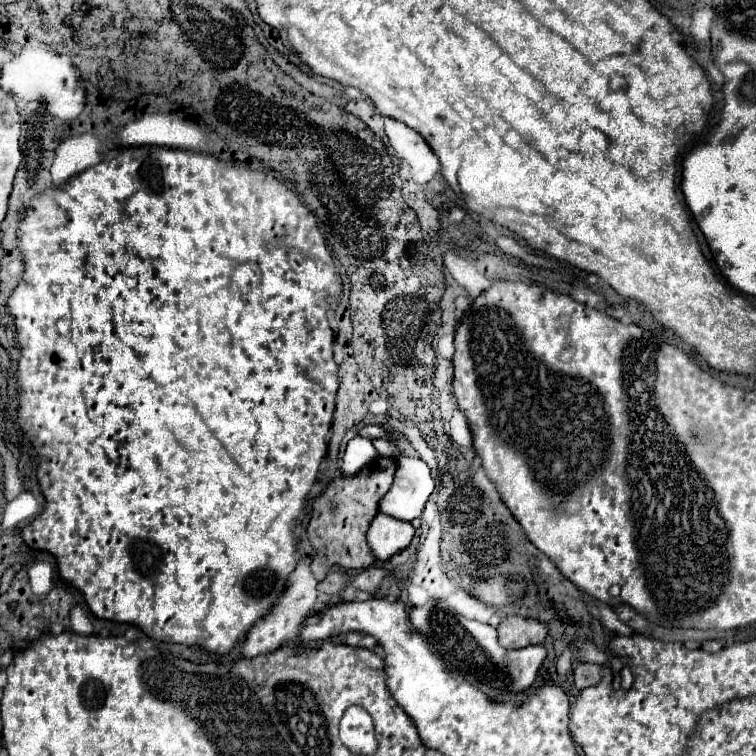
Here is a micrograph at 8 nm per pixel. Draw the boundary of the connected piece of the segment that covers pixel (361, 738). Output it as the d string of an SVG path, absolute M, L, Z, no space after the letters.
M349 707L341 719L341 741L353 753L371 755L377 749L371 717L361 707Z

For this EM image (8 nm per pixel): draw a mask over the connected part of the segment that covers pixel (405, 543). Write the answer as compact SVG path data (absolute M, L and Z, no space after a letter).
M377 513L375 519L371 521L367 535L369 535L367 543L369 543L375 559L389 561L395 553L409 547L411 539L415 535L415 529L407 521L399 521L389 515Z

